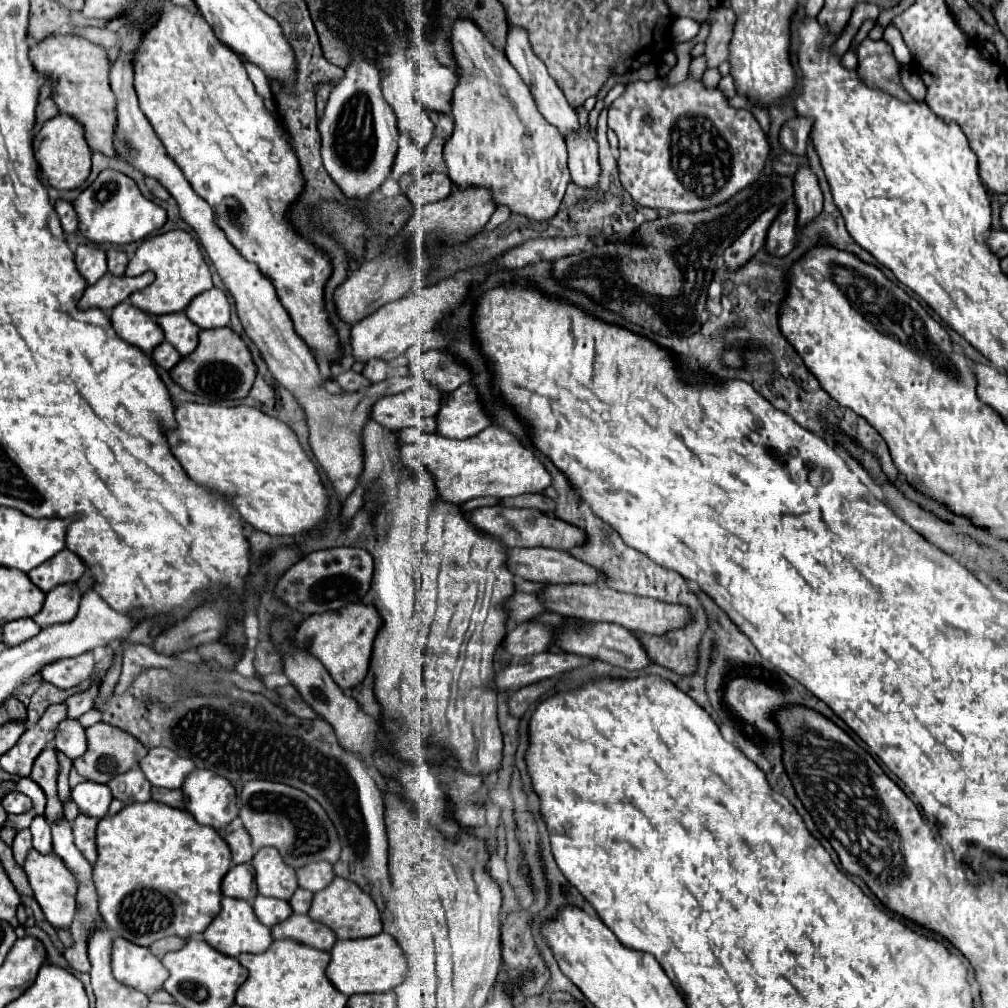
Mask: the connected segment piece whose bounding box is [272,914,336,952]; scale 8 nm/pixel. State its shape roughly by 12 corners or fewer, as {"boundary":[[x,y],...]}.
{"boundary":[[292,914],[272,928],[274,940],[330,950],[336,936],[308,916]]}

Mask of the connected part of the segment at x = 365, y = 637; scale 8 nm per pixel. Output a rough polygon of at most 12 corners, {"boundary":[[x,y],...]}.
{"boundary":[[372,604],[308,616],[296,642],[342,690],[370,666],[382,618]]}

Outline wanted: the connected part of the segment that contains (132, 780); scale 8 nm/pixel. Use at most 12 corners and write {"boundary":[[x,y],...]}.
{"boundary":[[140,770],[108,782],[112,796],[124,804],[150,800],[150,786]]}

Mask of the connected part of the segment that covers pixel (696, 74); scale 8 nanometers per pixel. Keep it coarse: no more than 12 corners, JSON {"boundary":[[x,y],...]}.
{"boundary":[[701,55],[691,60],[689,74],[700,79],[706,70],[706,59]]}

